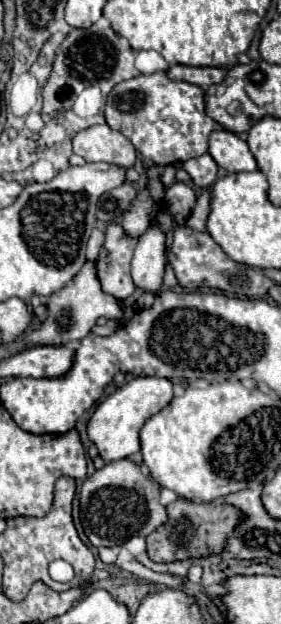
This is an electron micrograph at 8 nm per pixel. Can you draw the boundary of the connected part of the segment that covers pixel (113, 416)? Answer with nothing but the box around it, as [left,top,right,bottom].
[87,378,173,464]

